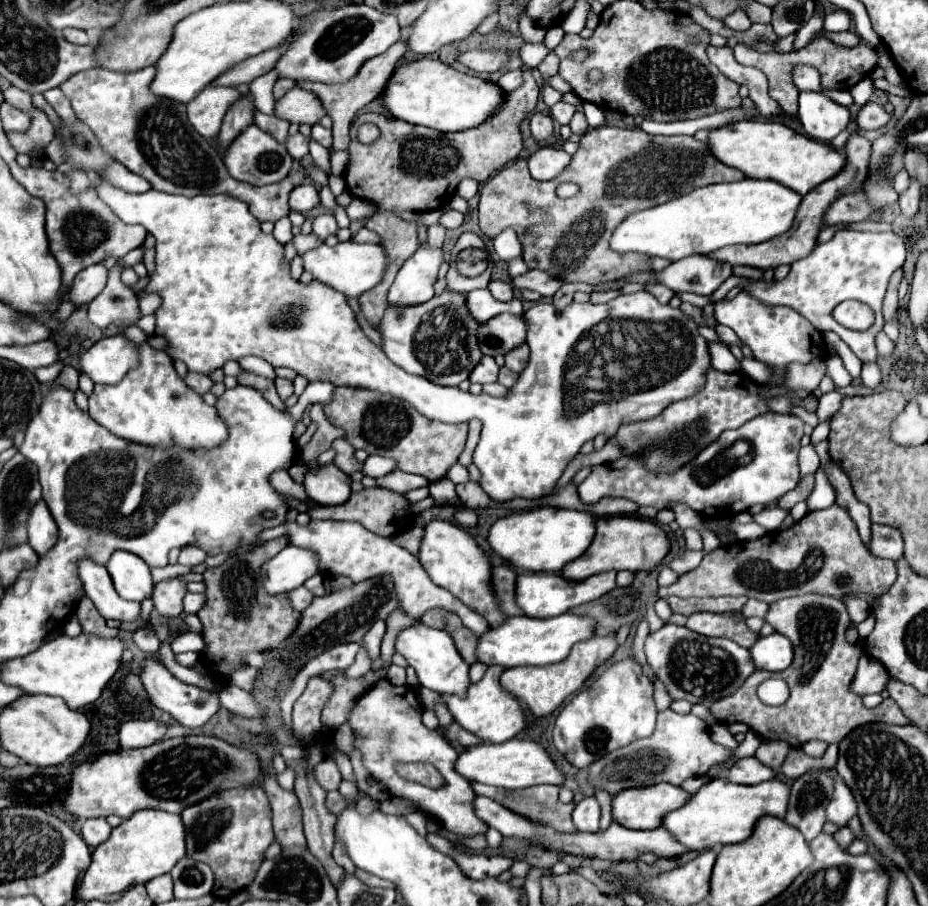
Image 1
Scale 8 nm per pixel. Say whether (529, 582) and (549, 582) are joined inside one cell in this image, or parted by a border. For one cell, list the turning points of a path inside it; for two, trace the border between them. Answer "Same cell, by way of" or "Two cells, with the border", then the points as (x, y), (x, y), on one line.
Same cell, by way of (539, 585)

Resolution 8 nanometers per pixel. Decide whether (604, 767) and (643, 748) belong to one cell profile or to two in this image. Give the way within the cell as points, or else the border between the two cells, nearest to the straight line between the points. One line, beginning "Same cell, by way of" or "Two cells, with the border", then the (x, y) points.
Same cell, by way of (626, 767)

